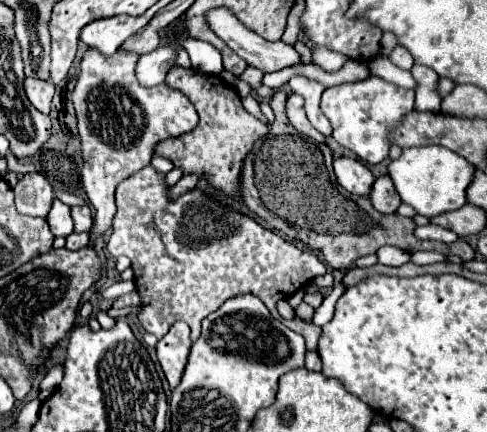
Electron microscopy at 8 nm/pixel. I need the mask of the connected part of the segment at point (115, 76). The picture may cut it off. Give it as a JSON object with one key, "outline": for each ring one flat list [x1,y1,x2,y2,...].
{"outline":[[88,49,82,57,80,79,72,93,72,103,78,115,78,133,82,141,82,183,90,205,94,207,94,225,90,229,88,247,96,245,96,239,112,227,116,213,114,191,120,181,148,167,154,155,154,143,182,135,198,123,198,113,192,103,164,83,144,89,136,81,134,65,138,55,104,57,94,49]]}

